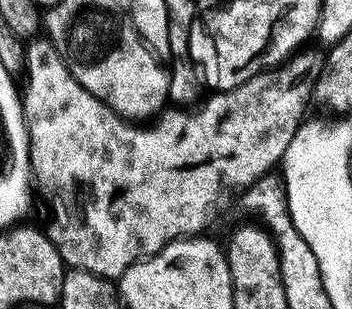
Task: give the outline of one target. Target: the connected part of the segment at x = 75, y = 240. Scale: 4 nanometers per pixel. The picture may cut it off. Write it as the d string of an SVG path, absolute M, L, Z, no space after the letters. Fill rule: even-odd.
M47 40L29 41L24 56L23 78L25 78L24 86L22 82L22 103L24 105L24 124L28 129L28 159L32 165L30 178L34 183L35 193L44 201L44 206L48 209L46 233L54 244L58 256L64 261L65 267L90 272L105 280L119 280L133 264L142 262L145 258L153 258L162 247L169 246L176 239L196 236L207 231L204 229L211 224L212 217L215 216L216 209L220 206L220 201L230 197L232 190L241 189L240 191L243 191L254 185L255 182L259 182L269 172L275 171L272 169L275 166L277 169L281 165L288 145L296 139L297 134L301 133L300 121L304 118L304 109L312 102L313 75L311 73L308 75L306 63L296 61L289 60L279 68L260 74L257 78L252 78L251 81L233 90L216 92L216 95L205 106L197 105L192 108L197 108L197 110L168 108L151 124L137 124L127 118L121 118L102 100L98 100L93 94L86 92L86 88L82 88L82 84L78 84L78 80L74 80L70 68L66 68L62 56L58 56L58 52L52 47L51 42Z

